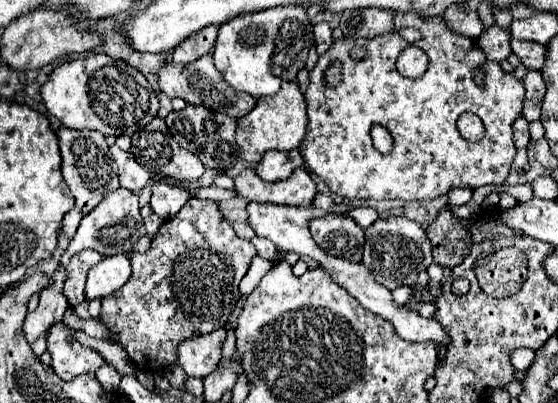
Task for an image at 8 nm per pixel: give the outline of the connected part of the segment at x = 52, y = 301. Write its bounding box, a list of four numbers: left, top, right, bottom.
[23,268,69,344]

